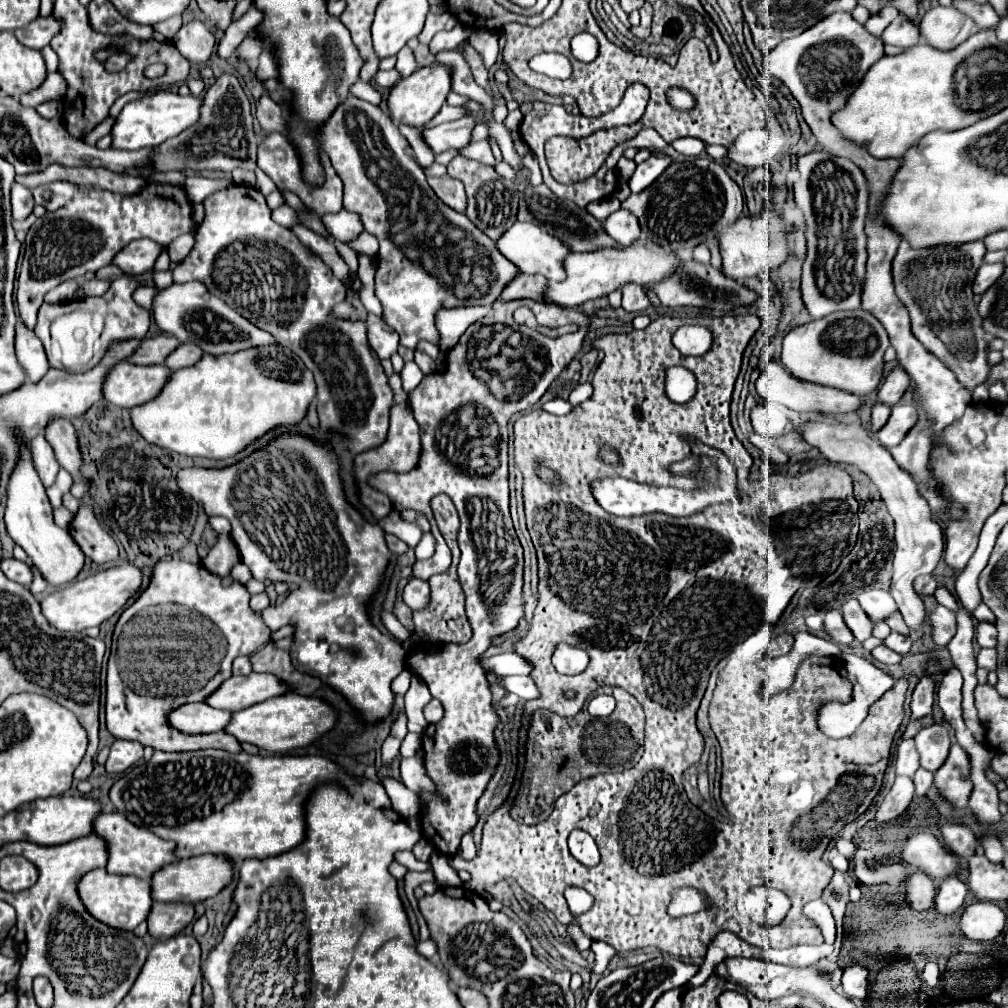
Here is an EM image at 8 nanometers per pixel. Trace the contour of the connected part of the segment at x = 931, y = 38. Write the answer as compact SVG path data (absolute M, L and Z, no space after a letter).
M954 6L930 8L920 20L920 32L924 40L938 50L952 50L972 36L976 24Z

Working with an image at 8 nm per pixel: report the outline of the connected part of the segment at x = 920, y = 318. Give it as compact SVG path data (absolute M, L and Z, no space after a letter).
M902 240L892 262L896 296L908 308L912 334L940 358L968 390L984 384L992 368L986 352L988 338L980 324L972 292L972 280L976 278L976 268L984 262L984 254L986 246L982 240L976 240L976 244L940 244L940 248L920 250L914 250Z

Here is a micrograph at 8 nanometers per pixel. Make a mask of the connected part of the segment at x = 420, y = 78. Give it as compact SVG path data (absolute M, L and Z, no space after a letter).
M432 62L430 66L416 70L412 76L404 78L402 82L396 84L396 88L390 90L388 108L390 108L392 120L398 124L408 124L408 126L416 126L416 128L426 126L438 114L442 104L446 102L450 86L452 86L452 70L440 62Z

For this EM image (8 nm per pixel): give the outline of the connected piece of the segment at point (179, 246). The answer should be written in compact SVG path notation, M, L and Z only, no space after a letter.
M184 234L180 238L176 238L170 246L168 246L168 254L172 260L184 260L184 256L188 256L188 252L194 248L194 236L192 234Z

